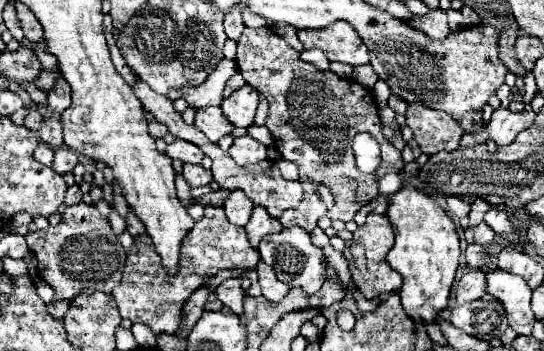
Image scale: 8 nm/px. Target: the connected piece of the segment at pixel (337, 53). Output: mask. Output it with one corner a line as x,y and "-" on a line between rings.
333,23
327,29
299,31
299,41
305,49
321,49
329,61
347,63
351,67
369,63
369,51
359,35
347,23

